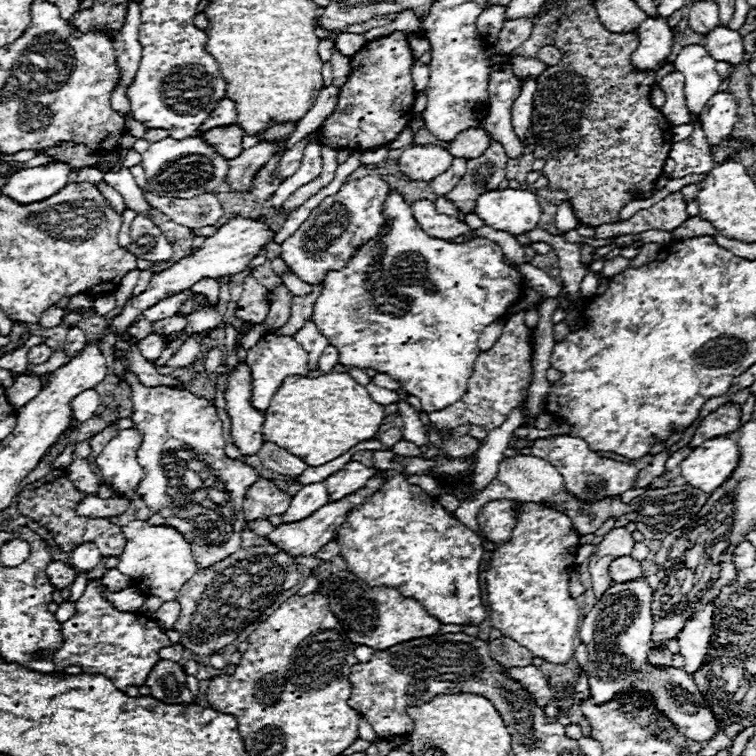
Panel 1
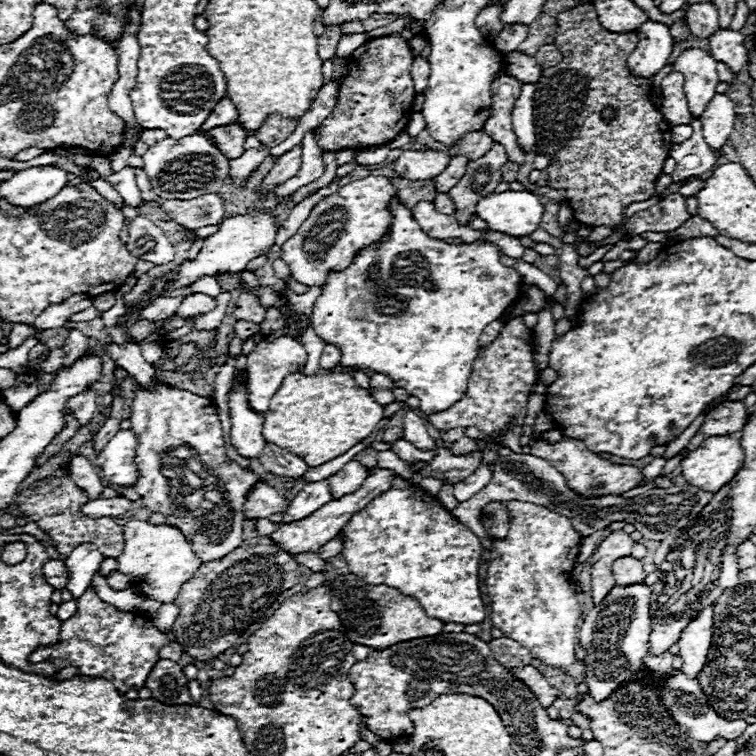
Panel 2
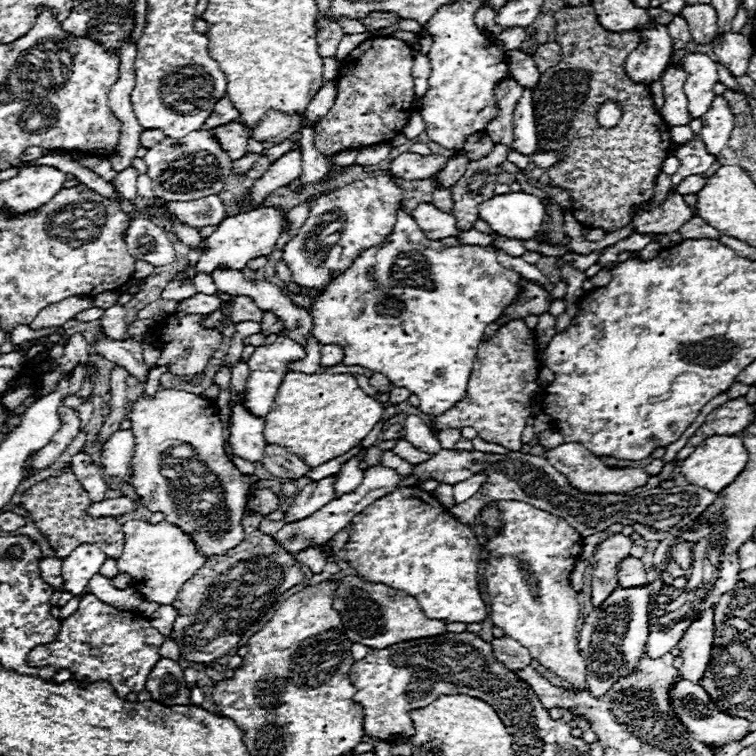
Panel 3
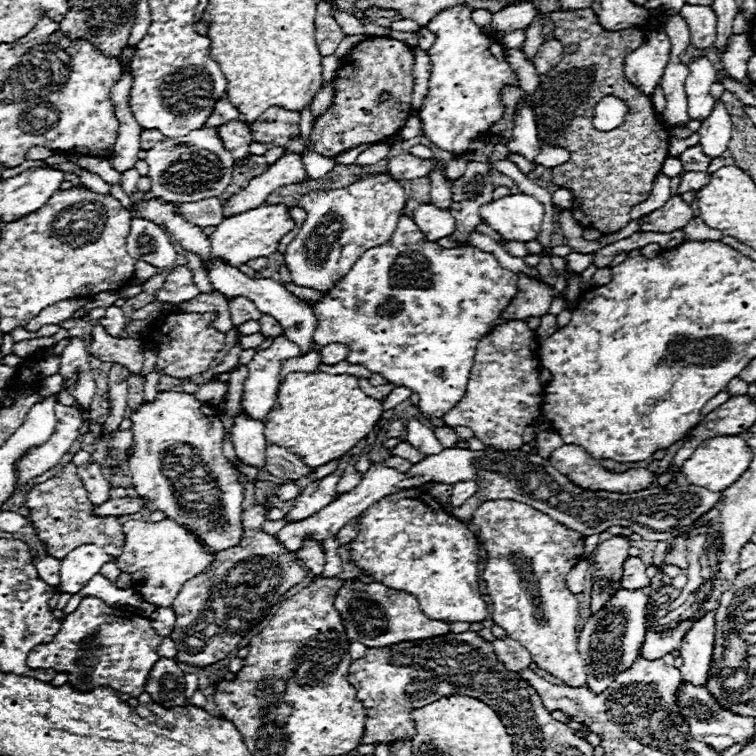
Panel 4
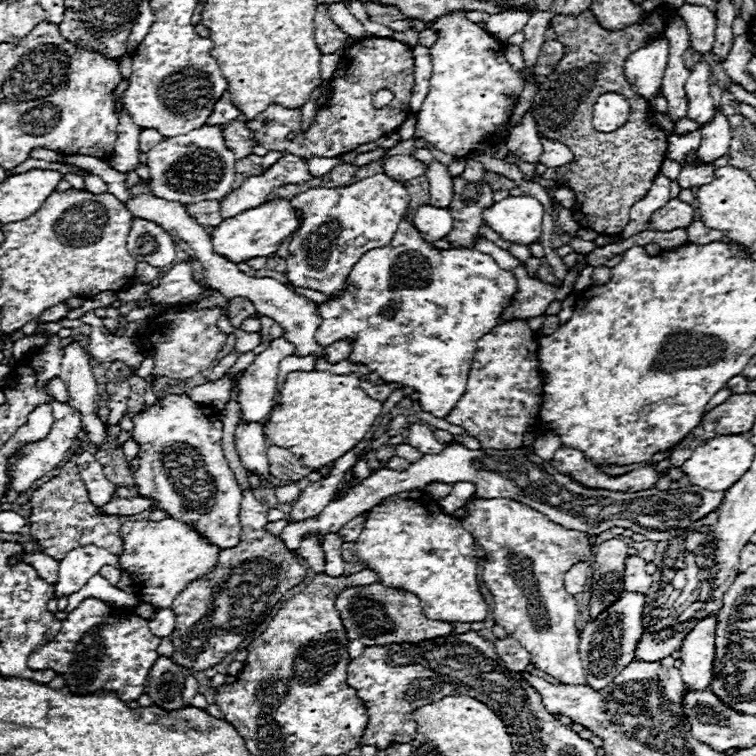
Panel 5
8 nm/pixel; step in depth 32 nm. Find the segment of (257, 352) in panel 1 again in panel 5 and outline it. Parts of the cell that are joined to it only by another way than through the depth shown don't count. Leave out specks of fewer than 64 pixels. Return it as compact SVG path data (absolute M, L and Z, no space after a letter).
M278 338L270 342L270 346L256 354L254 362L242 372L238 380L238 404L240 404L240 418L242 422L262 422L270 412L270 404L276 392L276 376L278 364L282 358L292 356L294 346Z

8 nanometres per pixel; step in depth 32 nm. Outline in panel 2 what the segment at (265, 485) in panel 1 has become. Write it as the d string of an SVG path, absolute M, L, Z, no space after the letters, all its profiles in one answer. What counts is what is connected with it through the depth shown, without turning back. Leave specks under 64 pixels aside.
M258 482L246 496L244 514L246 518L268 518L274 512L284 512L286 498L280 496L274 488Z

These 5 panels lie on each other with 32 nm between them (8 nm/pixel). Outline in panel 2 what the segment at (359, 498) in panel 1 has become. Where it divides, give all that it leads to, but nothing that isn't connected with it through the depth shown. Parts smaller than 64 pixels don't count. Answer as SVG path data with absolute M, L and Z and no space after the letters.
M370 468L364 484L354 490L352 494L346 494L338 500L332 500L330 504L324 504L318 512L314 512L312 516L308 516L306 520L298 520L294 524L284 524L280 526L274 534L270 534L270 538L282 548L286 550L288 554L300 554L300 552L310 552L310 550L318 550L320 546L324 546L326 542L330 542L350 520L352 512L360 512L360 508L364 508L366 504L370 504L370 500L374 496L380 496L382 492L386 492L386 488L392 488L392 482L394 482L394 470L388 470L388 468Z

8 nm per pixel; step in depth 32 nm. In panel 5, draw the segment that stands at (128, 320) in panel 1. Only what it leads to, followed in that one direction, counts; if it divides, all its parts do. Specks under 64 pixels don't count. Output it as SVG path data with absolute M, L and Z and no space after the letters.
M280 198L280 200L268 200L260 204L258 208L250 208L246 212L240 212L238 216L226 218L222 224L218 224L212 232L212 246L214 252L226 256L234 264L246 262L256 256L270 256L278 250L284 238L294 234L300 228L300 218L296 216L296 208Z

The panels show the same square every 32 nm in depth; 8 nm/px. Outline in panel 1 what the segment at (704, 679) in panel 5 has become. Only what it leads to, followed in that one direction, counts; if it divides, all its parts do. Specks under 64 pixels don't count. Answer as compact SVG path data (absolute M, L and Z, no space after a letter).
M706 604L700 612L696 612L682 632L678 634L680 654L684 656L684 672L690 676L696 674L696 670L704 664L710 638L712 638L712 616L714 616L714 604Z

